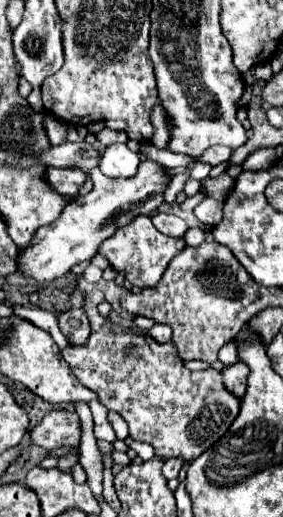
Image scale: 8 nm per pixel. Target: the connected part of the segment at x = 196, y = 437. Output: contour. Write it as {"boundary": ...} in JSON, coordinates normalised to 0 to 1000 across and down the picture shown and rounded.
{"boundary":[[[304,580],[297,600],[325,631],[318,658],[297,669],[247,669],[212,681],[240,700],[254,723],[283,735],[283,743],[318,750],[346,766],[353,781],[367,781],[382,793],[410,793],[452,816],[459,843],[473,851],[530,859],[565,890],[594,890],[594,886],[686,890],[721,870],[735,870],[770,847],[784,847],[784,839],[813,828],[813,820],[841,805],[848,770],[827,766],[784,743],[784,723],[770,716],[735,712],[735,716],[678,720],[643,704],[643,696],[622,685],[622,669],[608,662],[558,665],[509,642],[459,634],[431,638],[424,631],[403,631],[396,623],[367,619],[346,607],[339,584]]]}

